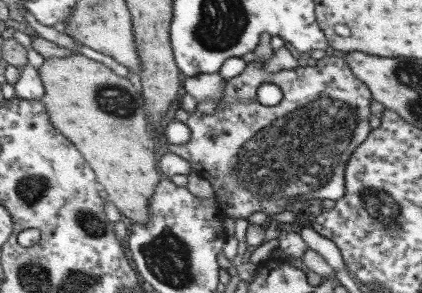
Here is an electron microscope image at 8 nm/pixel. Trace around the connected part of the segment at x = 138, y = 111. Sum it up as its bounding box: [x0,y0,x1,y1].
[37,54,164,224]

